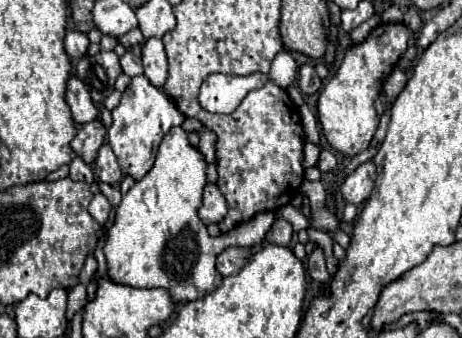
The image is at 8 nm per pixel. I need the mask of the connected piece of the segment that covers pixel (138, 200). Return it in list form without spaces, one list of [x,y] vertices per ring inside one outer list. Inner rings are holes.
[[[172,127],[160,143],[160,151],[158,151],[154,167],[140,181],[136,181],[136,185],[122,197],[120,205],[116,207],[116,219],[114,219],[114,225],[106,231],[106,245],[104,245],[104,255],[108,263],[108,279],[112,279],[114,283],[124,283],[130,287],[140,287],[140,289],[162,287],[170,293],[170,299],[174,303],[194,301],[198,297],[212,293],[222,283],[222,275],[214,267],[216,257],[226,247],[260,245],[266,233],[270,231],[270,227],[274,225],[276,215],[272,211],[264,211],[260,215],[254,215],[254,219],[240,223],[236,229],[228,233],[228,237],[210,237],[206,231],[206,225],[196,215],[202,203],[204,185],[206,185],[204,157],[200,155],[196,147],[188,143],[188,133],[182,127]]]

